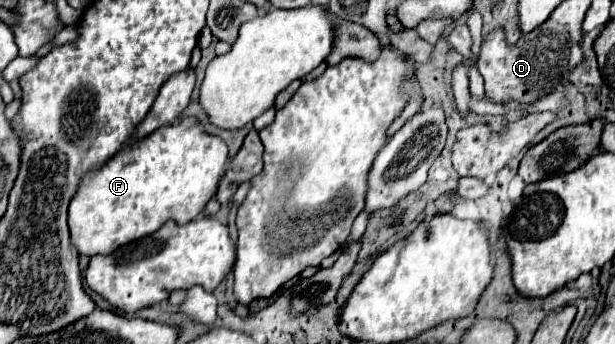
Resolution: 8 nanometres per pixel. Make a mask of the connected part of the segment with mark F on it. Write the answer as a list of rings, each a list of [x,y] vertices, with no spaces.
[[[184,118],[184,120],[178,120],[174,124],[168,124],[168,126],[160,126],[158,130],[154,130],[152,134],[148,134],[146,138],[138,140],[138,142],[132,142],[128,146],[124,146],[122,150],[118,150],[108,162],[104,162],[104,166],[100,170],[92,170],[92,174],[88,174],[88,178],[82,178],[80,180],[80,186],[70,202],[70,208],[68,208],[68,226],[70,226],[70,232],[72,232],[72,244],[76,246],[78,254],[82,256],[96,256],[96,254],[102,254],[102,256],[108,256],[112,254],[116,248],[128,244],[128,242],[134,242],[134,240],[140,240],[142,236],[150,236],[152,232],[156,232],[166,220],[174,220],[176,224],[186,224],[190,220],[194,220],[206,206],[206,202],[216,194],[218,190],[218,182],[220,182],[220,176],[224,172],[224,166],[226,166],[226,160],[228,160],[228,146],[218,138],[218,136],[210,136],[206,132],[202,132],[202,126],[198,124],[196,118]]]

